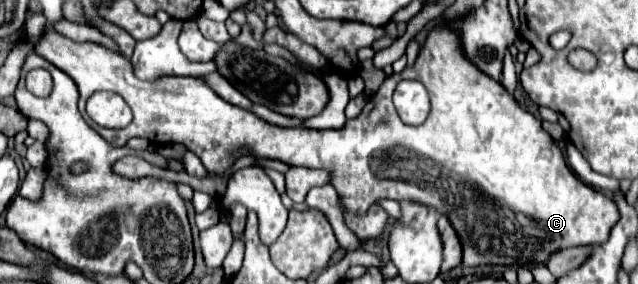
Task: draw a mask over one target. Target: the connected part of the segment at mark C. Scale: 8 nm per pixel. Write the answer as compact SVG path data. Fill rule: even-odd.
M436 26L422 46L418 60L412 68L404 68L400 74L394 74L384 80L380 90L368 100L360 116L346 120L342 128L336 130L306 130L306 128L280 128L272 126L250 110L238 108L222 100L204 78L184 78L184 76L162 76L154 82L146 82L134 76L130 60L122 54L114 54L112 50L92 44L92 42L74 42L60 36L54 30L46 30L46 34L36 42L36 52L46 58L50 64L66 72L80 90L80 114L86 122L108 142L114 146L124 146L126 140L140 136L150 140L152 144L184 144L190 152L194 152L208 172L224 172L232 160L230 152L242 144L254 148L254 154L260 158L282 160L290 166L304 168L322 168L330 174L330 184L344 198L344 204L358 214L364 214L374 200L406 200L414 204L430 206L432 210L444 214L452 228L456 230L462 242L462 266L532 266L546 264L550 254L570 248L570 246L596 246L604 244L610 236L612 226L620 220L620 212L610 196L604 192L596 192L592 186L584 184L578 176L574 176L564 160L562 150L552 140L550 134L542 128L542 122L534 118L528 110L520 108L514 98L504 90L504 86L486 74L478 72L464 56L458 46L458 34L454 30L446 30L446 26ZM404 80L420 80L428 92L432 110L424 124L408 126L400 120L398 112L392 104L394 86ZM112 90L120 94L130 106L134 118L126 128L110 130L102 128L86 116L84 104L88 92Z

